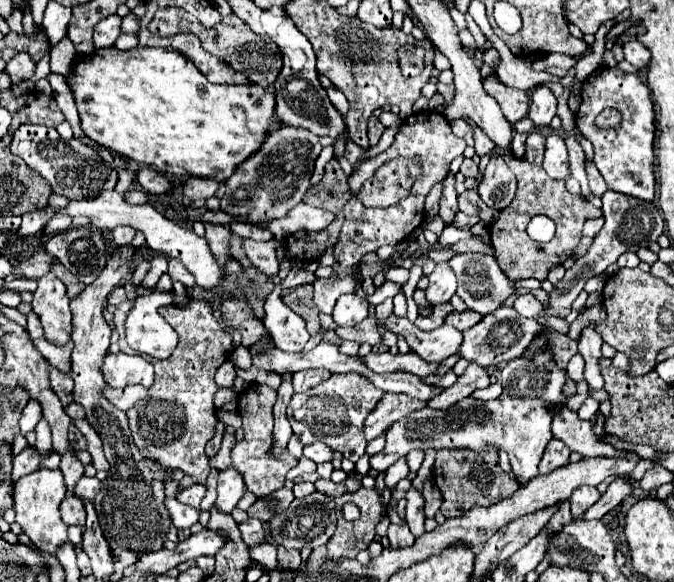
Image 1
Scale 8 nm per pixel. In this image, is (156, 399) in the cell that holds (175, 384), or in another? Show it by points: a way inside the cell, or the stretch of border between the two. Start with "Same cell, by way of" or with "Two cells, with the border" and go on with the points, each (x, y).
Same cell, by way of (165, 394)

